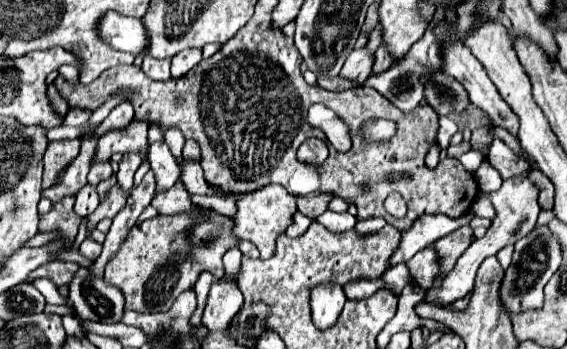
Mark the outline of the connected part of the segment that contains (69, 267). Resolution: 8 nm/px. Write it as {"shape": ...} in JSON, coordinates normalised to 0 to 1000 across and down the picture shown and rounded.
{"shape":[[[95,745],[95,751],[85,751],[81,762],[71,762],[63,791],[88,797],[99,819],[106,819],[106,814],[122,814],[127,797],[131,797],[131,785],[138,779],[138,768],[141,768],[141,762],[131,756],[131,751]]]}

